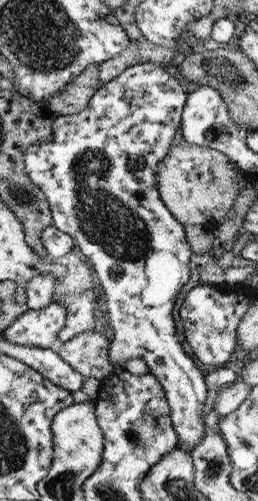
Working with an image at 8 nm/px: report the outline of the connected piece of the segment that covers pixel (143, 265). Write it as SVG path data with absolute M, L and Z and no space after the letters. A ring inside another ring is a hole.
M139 63L135 66L126 68L117 78L110 80L108 83L101 87L101 90L93 97L91 104L79 114L65 115L60 114L55 123L55 132L49 140L41 140L37 144L29 148L28 156L26 157L26 169L29 176L32 177L33 182L37 186L43 187L45 194L49 198L54 213L54 224L57 228L68 232L75 238L78 246L83 250L84 254L93 262L99 279L99 287L105 292L105 299L107 299L108 314L110 325L114 331L114 337L109 347L109 356L111 357L112 366L115 370L123 370L126 360L130 358L138 358L148 366L149 371L164 387L164 392L167 394L168 403L172 405L172 420L173 425L176 426L178 435L182 443L186 444L188 452L201 442L204 437L205 415L203 415L204 402L208 398L208 388L205 388L205 381L201 370L195 366L193 358L189 358L183 350L183 346L179 344L179 340L175 338L175 322L173 322L173 304L177 300L179 290L185 286L185 282L189 280L189 262L191 262L192 247L188 243L187 233L184 231L182 225L169 209L165 207L161 199L159 189L157 187L157 174L159 164L163 158L171 151L171 144L173 138L177 134L179 122L181 120L181 112L184 112L183 106L186 106L187 92L183 90L183 86L177 82L177 78L173 78L171 74L167 74L161 66L157 63Z

